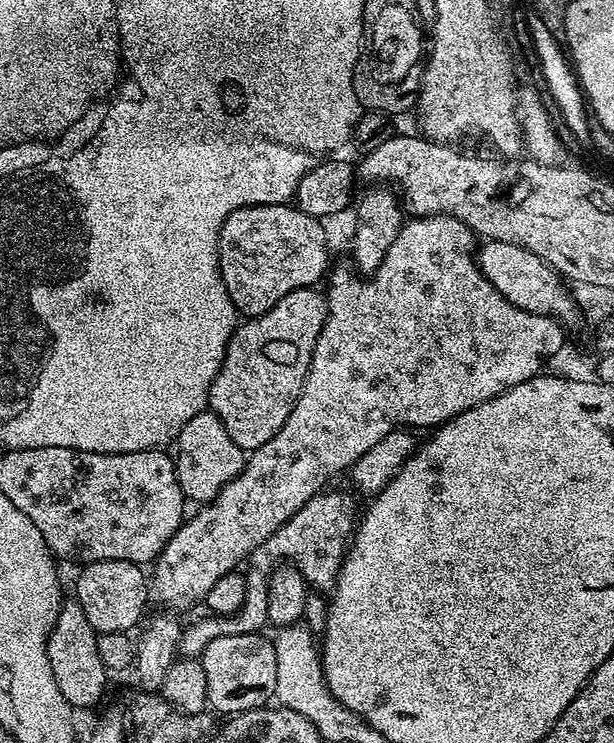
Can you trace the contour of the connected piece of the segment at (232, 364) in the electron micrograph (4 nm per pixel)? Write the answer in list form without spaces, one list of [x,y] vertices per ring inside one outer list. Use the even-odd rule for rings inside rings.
[[[315,287],[311,288],[296,288],[290,294],[286,294],[286,298],[282,298],[282,302],[273,304],[270,310],[266,310],[260,316],[253,316],[245,319],[243,323],[237,327],[236,331],[232,333],[230,342],[226,346],[226,354],[224,361],[220,364],[218,374],[214,378],[214,382],[208,391],[207,407],[213,414],[222,422],[222,426],[226,426],[226,434],[230,434],[230,438],[234,438],[234,442],[239,448],[251,450],[260,448],[266,442],[270,442],[270,438],[274,438],[274,434],[278,434],[278,430],[282,430],[282,426],[286,422],[286,418],[290,418],[290,410],[294,410],[294,402],[298,402],[298,398],[302,394],[302,386],[306,382],[306,374],[310,370],[310,362],[314,354],[314,346],[320,337],[320,331],[324,325],[324,319],[328,317],[328,301],[323,291],[317,290]]]

